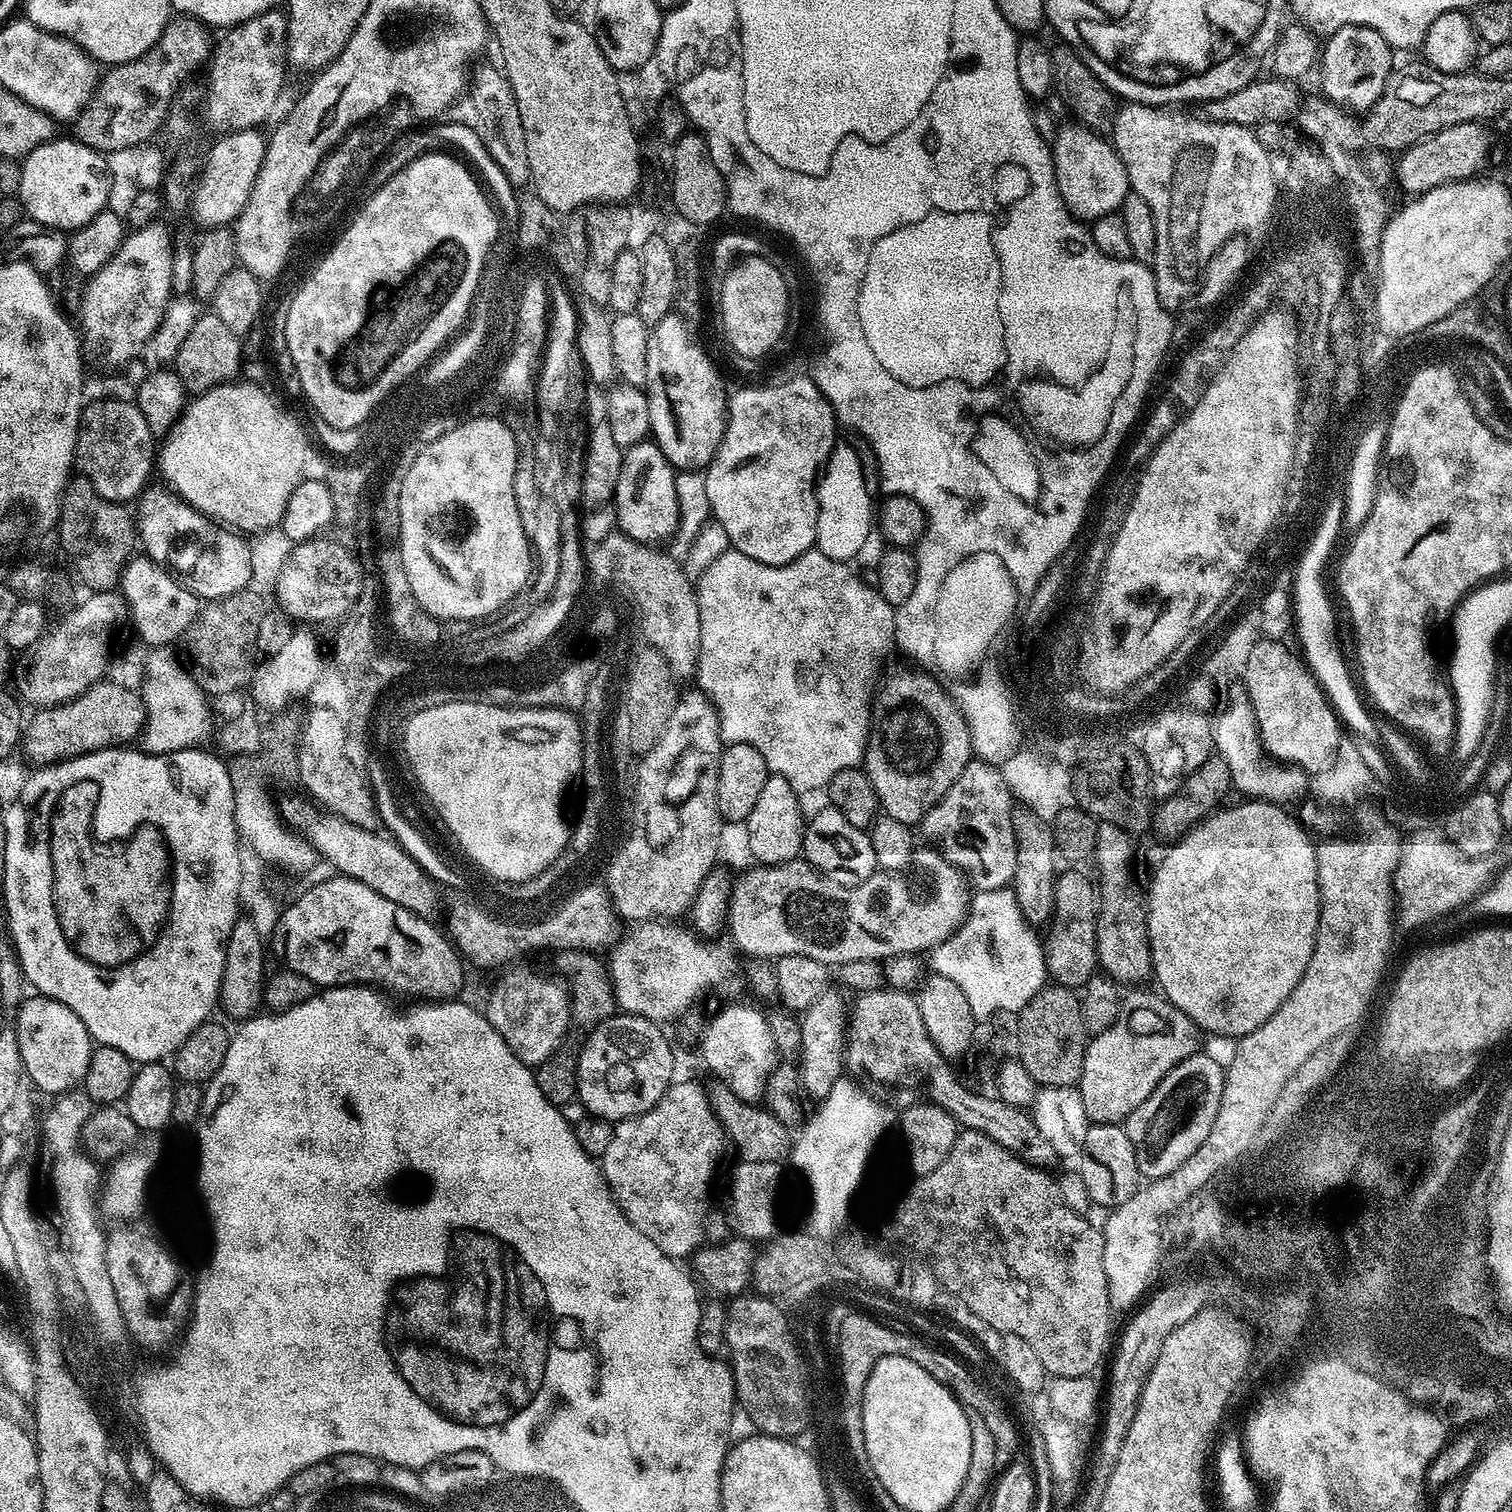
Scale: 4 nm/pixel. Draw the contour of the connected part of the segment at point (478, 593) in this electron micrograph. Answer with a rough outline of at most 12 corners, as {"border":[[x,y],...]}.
{"border":[[466,419],[401,490],[405,578],[440,622],[491,617],[534,553],[513,429]]}

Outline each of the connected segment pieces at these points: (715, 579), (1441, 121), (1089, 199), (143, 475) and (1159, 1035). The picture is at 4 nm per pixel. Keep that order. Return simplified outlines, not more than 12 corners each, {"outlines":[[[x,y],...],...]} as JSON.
{"outlines":[[[809,550],[694,591],[725,745],[859,768],[896,608]],[[1397,67],[1371,107],[1385,153],[1503,117],[1502,76]],[[1079,122],[1050,144],[1069,212],[1091,222],[1130,193],[1122,158]],[[133,402],[83,405],[74,468],[115,504],[154,472]],[[1163,995],[1123,997],[1088,1041],[1078,1087],[1092,1124],[1120,1124],[1201,1033]]]}

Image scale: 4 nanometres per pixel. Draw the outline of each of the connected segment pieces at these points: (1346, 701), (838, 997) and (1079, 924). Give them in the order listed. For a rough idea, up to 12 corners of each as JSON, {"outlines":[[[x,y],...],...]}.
{"outlines":[[[1309,583],[1294,596],[1303,659],[1337,717],[1373,735],[1374,720],[1336,645],[1336,616]],[[825,990],[799,1021],[803,1091],[816,1102],[846,1072],[850,1019]],[[1055,877],[1047,979],[1079,990],[1097,971],[1098,892]]]}

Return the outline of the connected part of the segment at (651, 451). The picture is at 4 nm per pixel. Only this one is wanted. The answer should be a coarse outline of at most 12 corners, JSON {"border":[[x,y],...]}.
{"border":[[651,439],[623,449],[616,526],[666,541],[679,522],[674,471]]}

